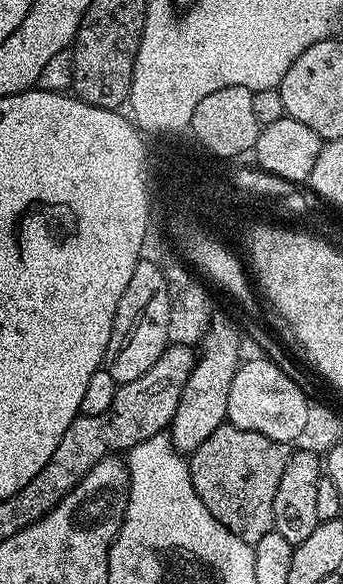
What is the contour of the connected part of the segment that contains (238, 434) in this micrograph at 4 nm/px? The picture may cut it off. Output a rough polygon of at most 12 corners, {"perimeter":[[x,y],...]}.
{"perimeter":[[223,424],[189,455],[228,532],[274,528],[287,443]]}

